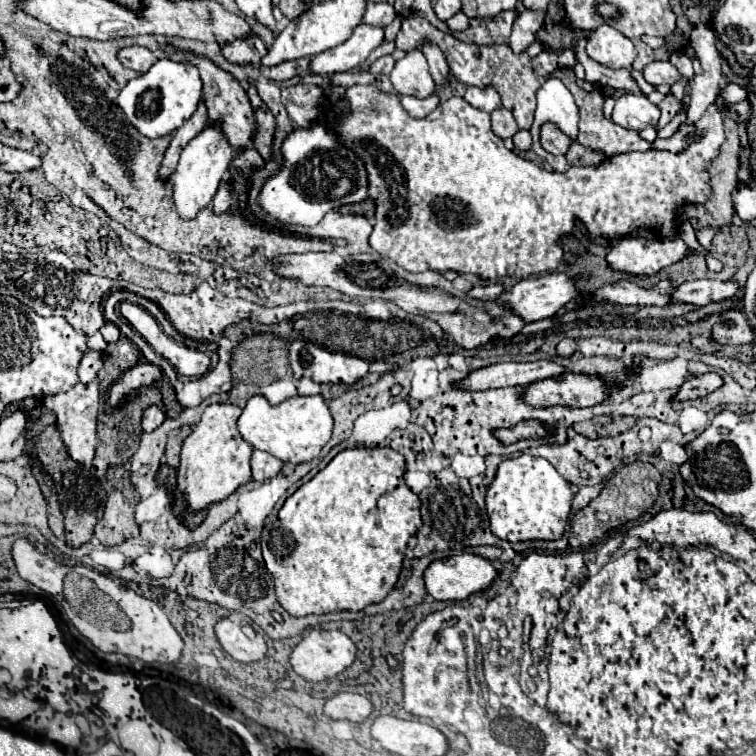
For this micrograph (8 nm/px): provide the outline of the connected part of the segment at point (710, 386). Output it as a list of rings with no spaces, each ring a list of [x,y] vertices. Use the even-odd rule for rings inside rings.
[[[710,372],[710,374],[702,374],[702,376],[694,376],[692,380],[686,380],[680,386],[680,392],[676,394],[674,400],[696,400],[696,398],[704,398],[710,392],[714,392],[716,388],[720,388],[724,384],[722,376]]]

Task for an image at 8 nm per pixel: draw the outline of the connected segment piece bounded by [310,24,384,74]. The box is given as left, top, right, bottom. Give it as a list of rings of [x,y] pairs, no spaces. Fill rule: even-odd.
[[[358,24],[352,36],[344,44],[316,54],[310,62],[310,70],[314,74],[334,74],[352,70],[358,64],[362,64],[368,58],[368,54],[382,42],[384,42],[384,28]]]

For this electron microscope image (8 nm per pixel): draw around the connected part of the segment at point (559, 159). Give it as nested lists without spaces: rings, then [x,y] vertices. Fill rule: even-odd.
[[[549,77],[537,91],[536,101],[534,124],[530,128],[532,150],[546,158],[556,172],[566,172],[570,168],[566,156],[554,156],[542,148],[540,128],[546,122],[554,122],[563,133],[575,139],[578,135],[579,109],[574,97],[561,80]]]

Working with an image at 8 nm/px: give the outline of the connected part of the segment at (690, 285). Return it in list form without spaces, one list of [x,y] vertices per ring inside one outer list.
[[[692,280],[684,282],[674,292],[674,302],[688,302],[696,306],[706,306],[712,302],[722,302],[732,298],[742,286],[738,282],[726,280]]]

